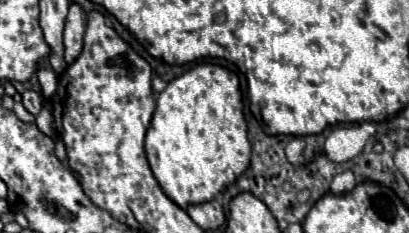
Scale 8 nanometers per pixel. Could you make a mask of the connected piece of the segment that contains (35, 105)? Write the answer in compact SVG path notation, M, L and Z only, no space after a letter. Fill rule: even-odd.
M26 90L24 94L22 94L22 104L26 106L26 110L30 112L30 114L38 114L40 110L42 110L42 106L44 106L44 98L38 94L38 92L34 92L34 90Z

